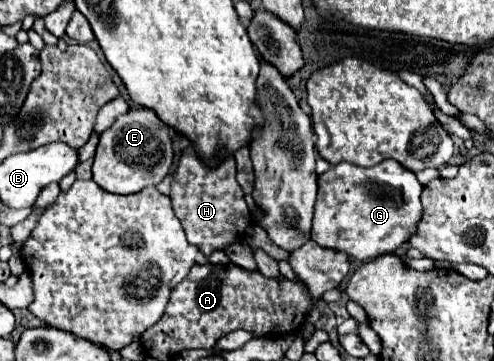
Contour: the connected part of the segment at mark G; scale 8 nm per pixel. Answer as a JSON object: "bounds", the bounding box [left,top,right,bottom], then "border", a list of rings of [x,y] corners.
{"bounds":[311,159,421,261],"border":[[[385,159],[375,167],[337,163],[319,175],[311,239],[359,261],[391,253],[409,239],[421,219],[419,195],[421,183],[415,173],[395,159]]]}

